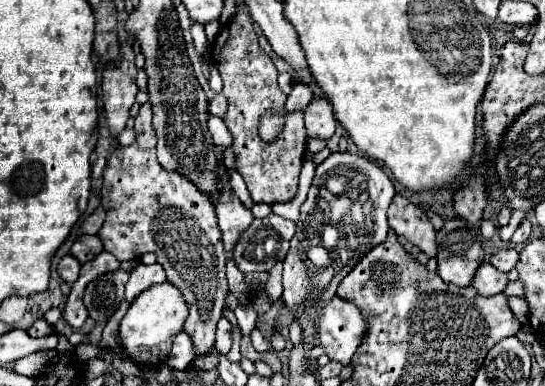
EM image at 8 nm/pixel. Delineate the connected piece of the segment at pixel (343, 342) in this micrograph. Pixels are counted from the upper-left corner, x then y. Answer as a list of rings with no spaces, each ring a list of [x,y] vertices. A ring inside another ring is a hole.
[[[333,297],[325,309],[321,309],[319,329],[319,345],[325,347],[325,353],[333,361],[341,361],[347,365],[359,347],[367,325],[351,301],[343,301]]]

